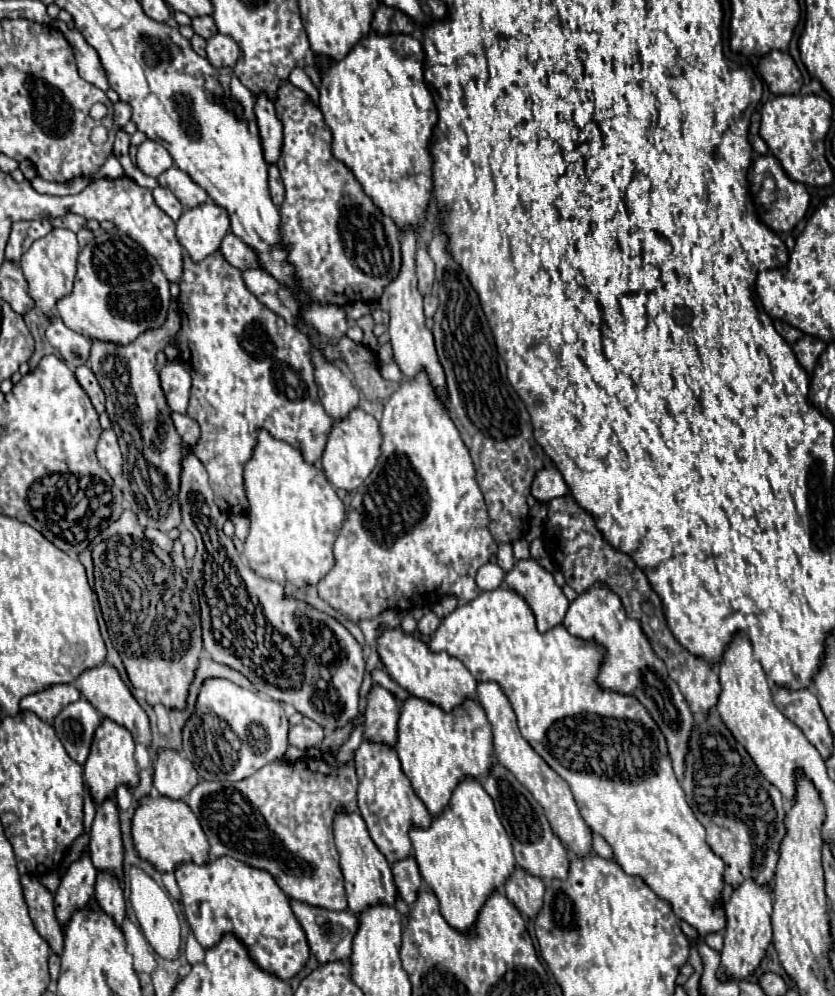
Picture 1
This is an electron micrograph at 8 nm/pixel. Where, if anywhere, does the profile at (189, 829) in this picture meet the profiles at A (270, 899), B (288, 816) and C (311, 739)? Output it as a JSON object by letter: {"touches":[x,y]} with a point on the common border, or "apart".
{"A":{"touches":[191,862]},"B":{"touches":[201,827]},"C":"apart"}

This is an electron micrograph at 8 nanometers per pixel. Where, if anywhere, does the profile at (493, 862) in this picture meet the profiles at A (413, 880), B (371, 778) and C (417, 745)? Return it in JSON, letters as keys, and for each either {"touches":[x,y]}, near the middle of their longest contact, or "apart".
{"A":{"touches":[419,870]},"B":{"touches":[417,828]},"C":{"touches":[453,791]}}

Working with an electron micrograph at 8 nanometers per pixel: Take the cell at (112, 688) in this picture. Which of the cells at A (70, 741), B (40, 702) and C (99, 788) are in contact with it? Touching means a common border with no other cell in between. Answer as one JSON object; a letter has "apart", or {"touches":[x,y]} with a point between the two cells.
{"A":{"touches":[92,705]},"B":{"touches":[77,689]},"C":{"touches":[120,726]}}

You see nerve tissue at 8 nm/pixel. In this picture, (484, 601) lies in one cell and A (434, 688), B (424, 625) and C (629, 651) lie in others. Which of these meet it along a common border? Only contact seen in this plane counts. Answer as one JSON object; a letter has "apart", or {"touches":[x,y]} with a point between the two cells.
{"A":{"touches":[455,658]},"B":{"touches":[437,627]},"C":{"touches":[626,694]}}

